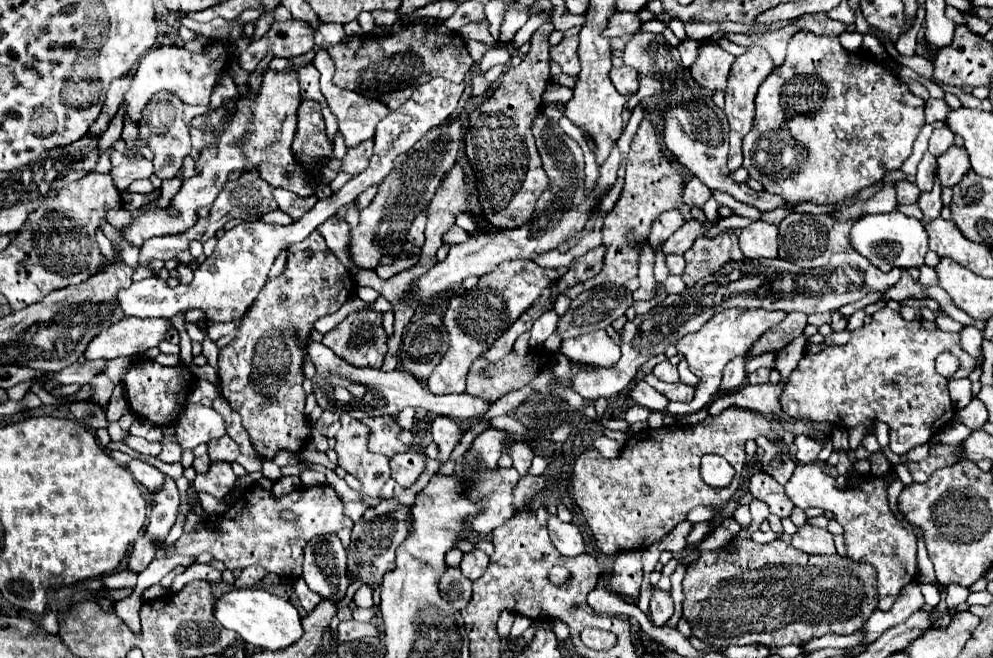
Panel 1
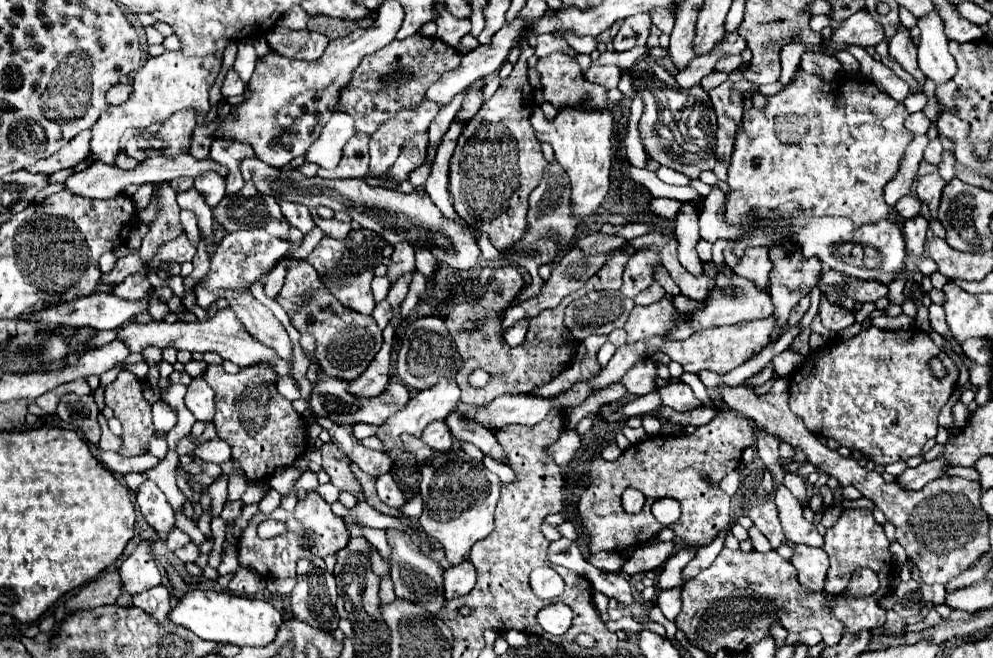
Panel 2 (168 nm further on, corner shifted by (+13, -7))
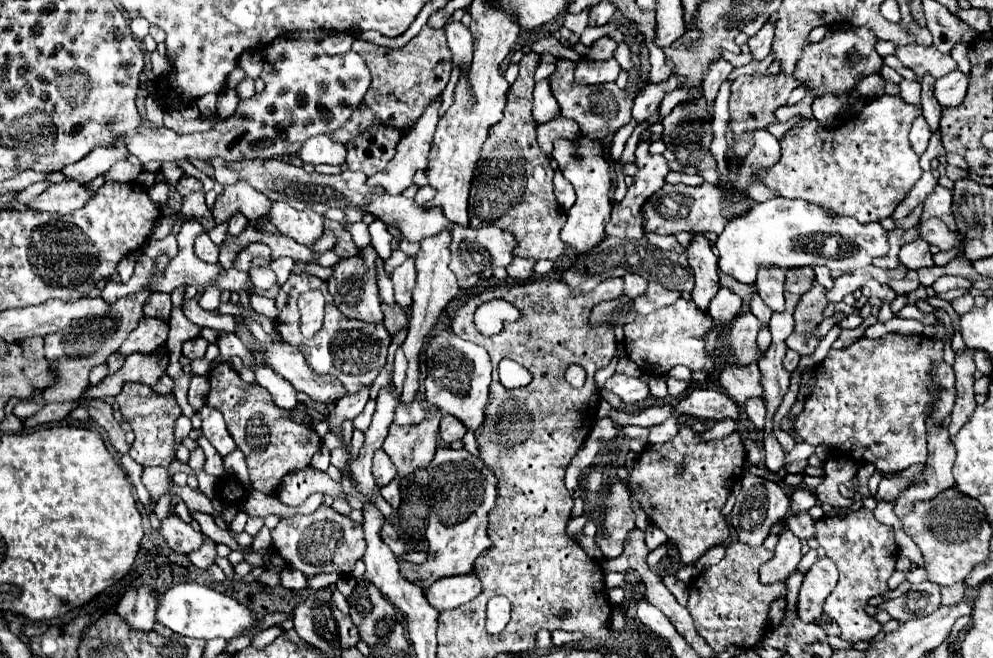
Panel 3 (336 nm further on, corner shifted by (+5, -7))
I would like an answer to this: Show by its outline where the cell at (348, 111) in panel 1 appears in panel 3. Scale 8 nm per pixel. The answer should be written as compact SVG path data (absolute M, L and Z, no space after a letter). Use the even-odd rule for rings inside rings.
M314 136L310 138L310 142L306 142L306 146L302 146L298 150L298 156L302 158L302 162L310 162L310 164L334 164L334 166L342 166L344 158L346 158L346 146L334 142L332 138L324 136Z

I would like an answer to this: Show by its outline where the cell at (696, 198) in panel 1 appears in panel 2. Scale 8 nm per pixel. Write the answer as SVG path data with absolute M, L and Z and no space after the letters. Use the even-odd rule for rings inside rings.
M684 204L676 218L676 240L678 240L678 260L680 264L694 276L702 276L702 260L696 254L696 244L700 240L698 234L698 214L692 204Z

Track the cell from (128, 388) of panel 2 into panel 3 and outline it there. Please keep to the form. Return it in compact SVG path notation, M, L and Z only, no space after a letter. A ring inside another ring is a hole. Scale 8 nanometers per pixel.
M126 382L122 392L116 396L116 404L124 416L124 420L134 430L134 442L130 444L128 454L142 466L168 466L174 458L174 436L172 428L176 418L182 414L174 394L156 394L150 386L142 386L138 382Z

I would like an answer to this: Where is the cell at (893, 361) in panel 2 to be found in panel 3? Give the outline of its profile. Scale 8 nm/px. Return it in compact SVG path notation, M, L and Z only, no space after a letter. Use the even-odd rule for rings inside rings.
M884 334L882 338L878 340L870 340L870 338L860 338L856 340L854 344L842 348L842 350L830 350L828 356L822 360L822 364L818 364L814 368L814 386L812 386L812 392L810 396L806 398L804 402L804 410L802 414L796 418L796 430L800 434L800 438L808 444L824 444L830 448L832 454L842 454L842 456L848 456L848 458L854 458L856 462L872 462L878 470L882 472L902 472L906 470L908 466L912 464L918 464L918 462L926 462L926 456L928 456L928 448L926 448L926 438L928 438L928 420L934 420L936 426L942 424L942 420L946 416L950 416L952 408L954 408L954 402L956 402L956 378L954 378L954 370L952 366L948 366L944 360L942 360L942 348L944 348L944 342L938 340L938 338L928 338L924 334L910 334L910 336L904 336L904 334ZM930 386L936 386L938 388L938 398L934 398L930 394Z

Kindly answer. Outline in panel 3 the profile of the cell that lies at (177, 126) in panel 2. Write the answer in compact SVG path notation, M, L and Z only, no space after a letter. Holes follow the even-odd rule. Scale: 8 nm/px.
M204 94L202 98L196 100L196 106L198 106L198 110L200 110L202 116L214 114L214 110L216 110L216 98L218 98L216 94Z

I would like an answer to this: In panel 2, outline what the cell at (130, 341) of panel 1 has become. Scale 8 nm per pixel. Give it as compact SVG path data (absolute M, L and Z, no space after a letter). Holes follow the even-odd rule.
M230 306L224 310L218 310L206 322L198 320L198 322L176 322L176 324L168 324L168 322L128 324L118 332L118 338L124 340L128 350L132 352L142 352L148 346L158 346L158 348L174 346L178 350L188 350L188 352L218 352L222 358L238 364L240 368L254 366L254 364L272 364L276 368L274 372L280 378L286 378L286 376L292 378L292 366L288 362L282 362L282 358L278 358L278 354L274 354L270 346L262 346L262 342L258 342L256 338L250 338L250 334L246 334L246 328L242 326L242 322L238 322Z

